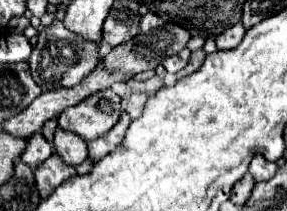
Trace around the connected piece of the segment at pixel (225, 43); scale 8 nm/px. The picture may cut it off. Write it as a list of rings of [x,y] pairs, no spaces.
[[[237,23],[237,25],[233,25],[233,27],[229,27],[229,29],[225,29],[219,37],[215,37],[215,43],[217,43],[217,49],[219,51],[227,51],[227,49],[235,49],[239,43],[241,43],[241,39],[243,39],[243,35],[245,35],[245,27],[241,25],[241,23]]]

